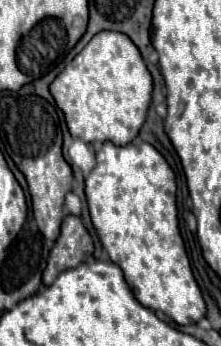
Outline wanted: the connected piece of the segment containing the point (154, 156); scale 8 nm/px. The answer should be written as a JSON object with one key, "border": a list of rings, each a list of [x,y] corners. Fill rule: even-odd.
{"border":[[[105,142],[103,148],[97,152],[97,166],[91,170],[91,174],[85,178],[85,194],[87,194],[87,204],[89,204],[89,212],[91,212],[91,220],[93,220],[93,226],[101,238],[101,244],[103,248],[107,250],[109,258],[121,266],[123,274],[125,274],[125,280],[129,284],[129,288],[135,292],[133,296],[147,308],[155,310],[155,312],[163,312],[167,316],[171,316],[177,324],[195,324],[199,322],[203,316],[205,316],[205,300],[203,300],[203,294],[201,294],[201,288],[197,286],[195,278],[193,278],[193,272],[191,272],[191,264],[189,264],[189,258],[187,258],[187,252],[185,252],[185,244],[183,244],[183,238],[181,238],[181,232],[179,232],[179,218],[177,218],[177,182],[175,182],[175,172],[171,170],[171,166],[167,164],[167,160],[147,142],[141,142],[141,146],[137,144],[127,144],[127,146],[115,146],[111,142]]]}

